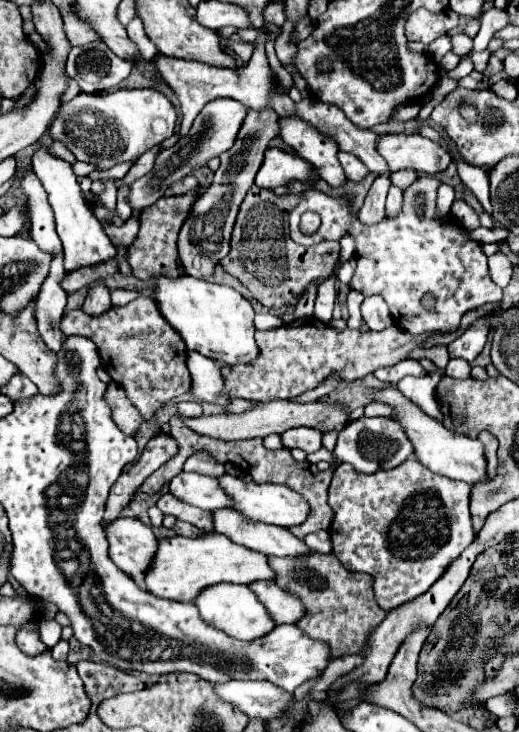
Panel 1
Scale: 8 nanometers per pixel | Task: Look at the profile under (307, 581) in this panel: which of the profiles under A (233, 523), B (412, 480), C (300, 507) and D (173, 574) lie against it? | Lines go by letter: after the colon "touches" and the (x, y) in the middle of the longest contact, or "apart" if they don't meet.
A: touches (290, 556)
B: touches (366, 574)
C: apart
D: touches (271, 567)

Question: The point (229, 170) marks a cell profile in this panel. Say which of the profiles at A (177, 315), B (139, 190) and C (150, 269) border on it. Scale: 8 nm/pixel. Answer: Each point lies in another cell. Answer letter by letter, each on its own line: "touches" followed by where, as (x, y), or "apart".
A: touches (192, 276)
B: touches (237, 134)
C: touches (182, 225)

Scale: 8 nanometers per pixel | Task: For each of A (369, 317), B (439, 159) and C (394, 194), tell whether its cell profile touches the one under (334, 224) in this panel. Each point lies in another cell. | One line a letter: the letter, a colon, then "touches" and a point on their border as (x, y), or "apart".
A: touches (386, 304)
B: touches (428, 174)
C: touches (400, 207)

